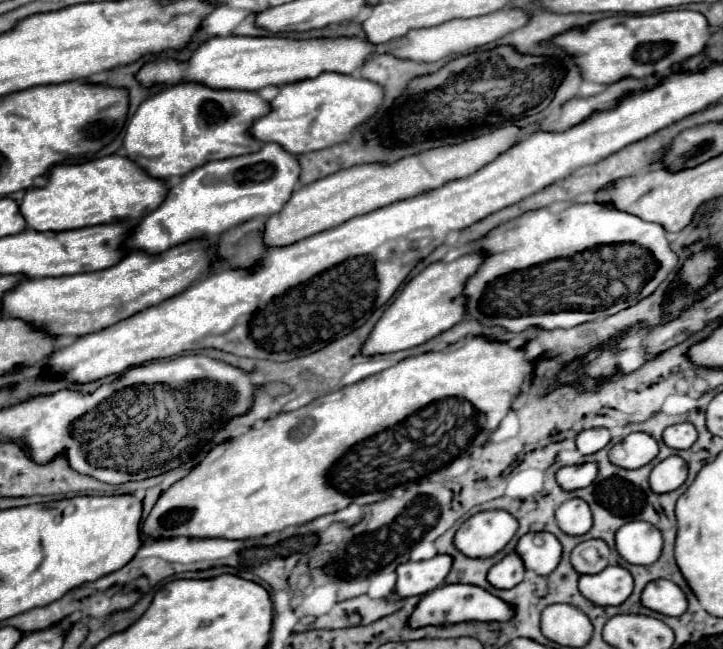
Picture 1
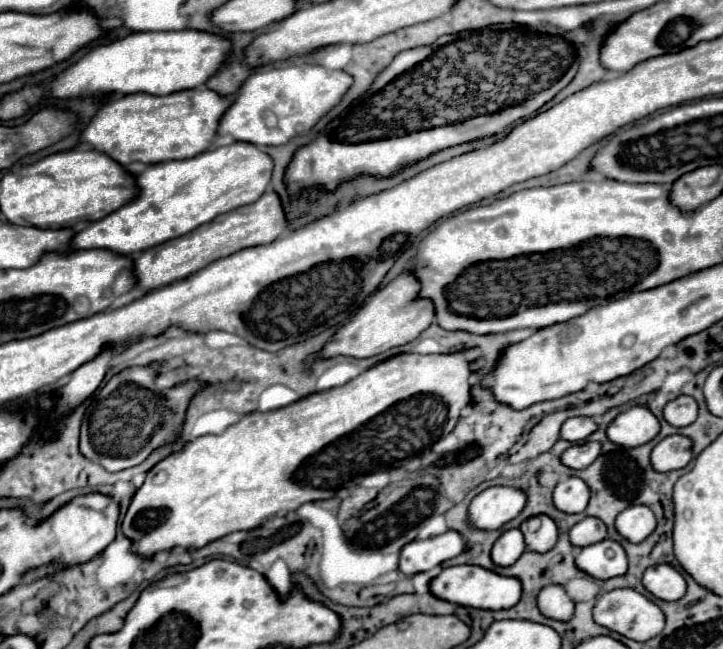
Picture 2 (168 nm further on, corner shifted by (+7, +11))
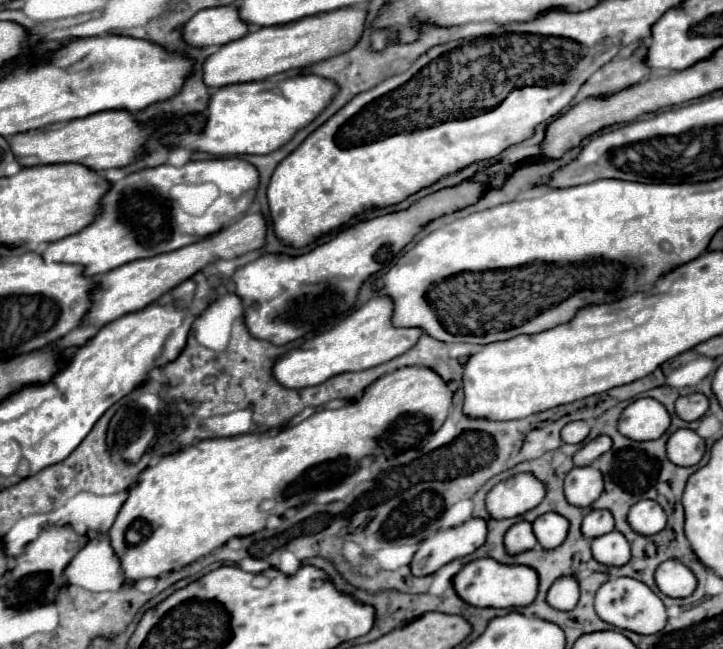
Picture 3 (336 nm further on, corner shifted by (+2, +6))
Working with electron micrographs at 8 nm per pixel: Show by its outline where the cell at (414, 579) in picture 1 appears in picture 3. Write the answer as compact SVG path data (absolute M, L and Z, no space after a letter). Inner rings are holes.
M471 518L459 528L449 528L427 538L415 552L409 568L415 576L429 576L441 566L473 554L487 536L485 520Z

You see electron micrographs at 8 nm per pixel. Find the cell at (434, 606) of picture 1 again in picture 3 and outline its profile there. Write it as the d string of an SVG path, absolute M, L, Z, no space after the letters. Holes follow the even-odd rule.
M479 558L455 574L453 588L463 602L477 608L517 608L529 606L537 596L537 574L527 566L505 566L493 558Z

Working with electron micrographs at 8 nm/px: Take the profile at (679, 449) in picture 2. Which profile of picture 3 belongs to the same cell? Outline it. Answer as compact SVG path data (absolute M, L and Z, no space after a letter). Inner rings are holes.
M677 430L667 440L667 454L675 466L695 466L705 454L705 442L693 430Z

